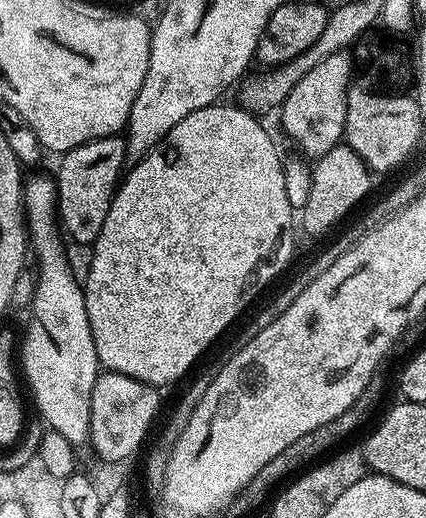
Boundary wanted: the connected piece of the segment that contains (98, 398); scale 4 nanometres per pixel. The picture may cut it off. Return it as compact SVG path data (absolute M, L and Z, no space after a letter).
M103 370L99 374L96 385L92 385L90 443L107 459L107 464L139 454L138 446L145 441L158 415L158 395L159 388L149 387L132 377L124 377L124 373Z

